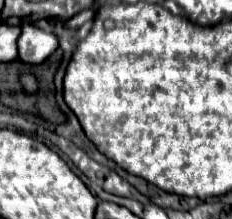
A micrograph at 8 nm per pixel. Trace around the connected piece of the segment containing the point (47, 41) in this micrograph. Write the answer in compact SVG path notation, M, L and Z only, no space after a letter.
M25 24L21 28L19 38L19 58L27 64L45 62L59 48L59 38L53 32L45 32L35 28L33 24Z

